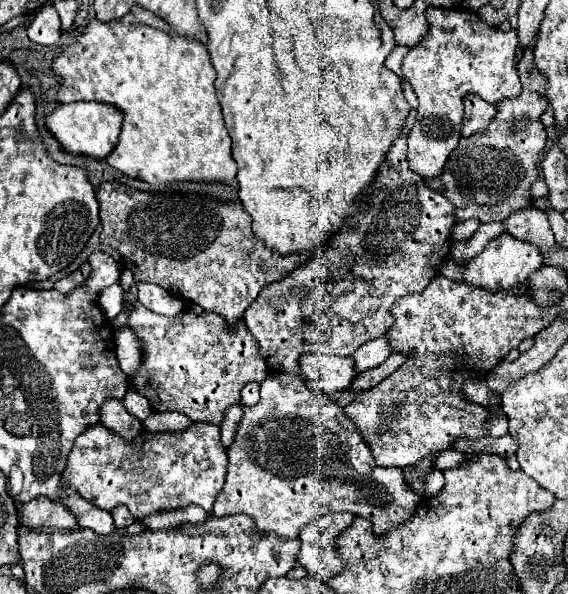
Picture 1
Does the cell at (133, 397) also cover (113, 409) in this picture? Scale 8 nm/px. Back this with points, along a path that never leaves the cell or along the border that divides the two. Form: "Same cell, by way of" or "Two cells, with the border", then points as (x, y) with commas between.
Two cells, with the border (123, 400), (127, 412), (129, 412), (131, 416), (137, 418), (137, 420), (142, 422)

